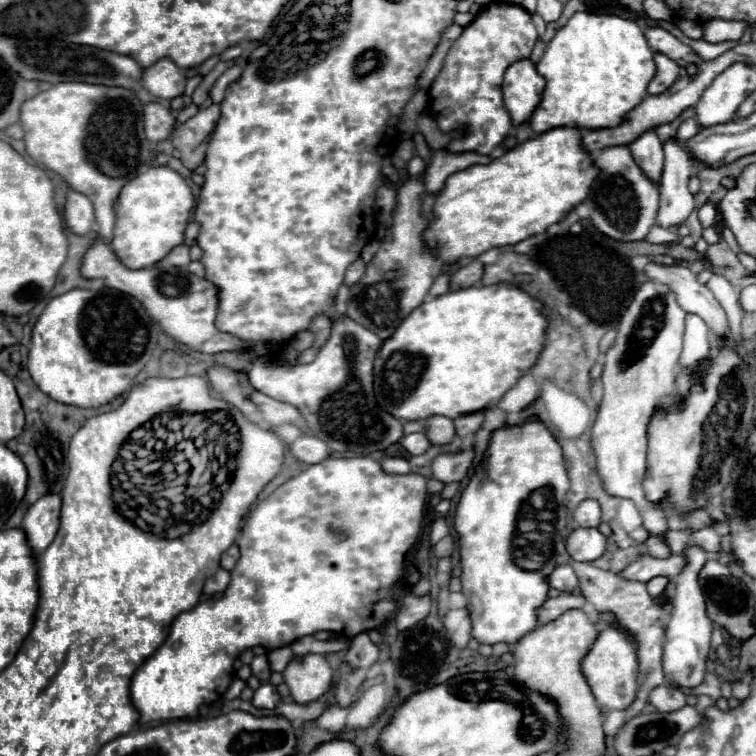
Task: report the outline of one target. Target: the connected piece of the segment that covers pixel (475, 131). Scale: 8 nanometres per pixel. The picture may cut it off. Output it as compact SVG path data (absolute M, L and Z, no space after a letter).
M492 1L484 5L474 21L464 27L428 89L430 99L426 111L436 121L440 131L450 133L466 125L466 137L452 139L448 143L446 149L450 153L474 151L480 155L490 155L492 149L506 139L512 121L502 103L504 71L512 63L528 59L536 41L538 33L530 13L522 5L512 5L506 1Z

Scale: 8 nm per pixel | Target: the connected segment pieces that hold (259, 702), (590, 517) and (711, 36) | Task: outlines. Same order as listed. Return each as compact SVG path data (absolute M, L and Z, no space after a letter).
M262 683L256 689L252 703L256 707L260 707L260 709L274 709L280 703L280 695L278 695L278 691L276 691L276 687L272 683Z
M586 499L582 501L576 509L574 509L574 521L580 527L598 527L602 523L602 511L600 511L600 503L594 499Z
M708 21L708 41L720 43L720 41L738 41L746 29L744 21Z

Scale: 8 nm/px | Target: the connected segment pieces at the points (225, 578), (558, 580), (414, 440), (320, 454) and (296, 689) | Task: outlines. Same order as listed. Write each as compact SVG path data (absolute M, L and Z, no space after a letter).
M218 569L216 575L210 577L210 579L206 581L206 585L204 585L204 593L206 593L206 595L220 593L220 591L224 591L224 589L228 587L228 583L230 583L230 573L228 573L226 569Z
M570 565L556 567L548 579L550 579L550 587L558 591L574 591L578 587L578 577Z
M412 433L412 435L404 435L400 445L410 453L410 455L422 455L426 453L426 449L430 447L430 441L424 433Z
M302 435L298 437L292 445L290 445L290 451L296 459L304 461L304 463L320 463L324 459L330 457L330 451L326 453L326 445L324 441L320 441L318 437L312 437L312 435Z
M304 655L290 661L284 681L296 703L312 703L320 699L332 685L332 667L324 655Z

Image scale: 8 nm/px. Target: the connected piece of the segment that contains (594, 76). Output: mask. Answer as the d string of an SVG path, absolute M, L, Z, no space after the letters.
M580 11L556 31L536 69L546 79L546 89L530 125L536 133L544 133L556 127L604 129L620 125L646 97L646 87L656 73L656 63L636 21L608 13Z

